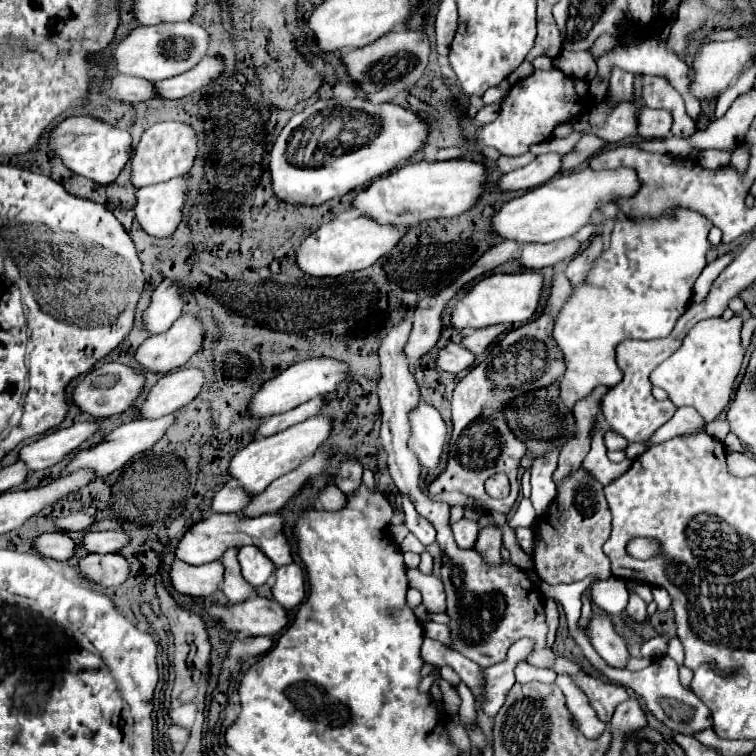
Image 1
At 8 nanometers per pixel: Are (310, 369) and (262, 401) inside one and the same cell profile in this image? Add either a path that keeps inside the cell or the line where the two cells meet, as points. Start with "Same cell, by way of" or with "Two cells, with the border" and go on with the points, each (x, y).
Same cell, by way of (286, 386)

